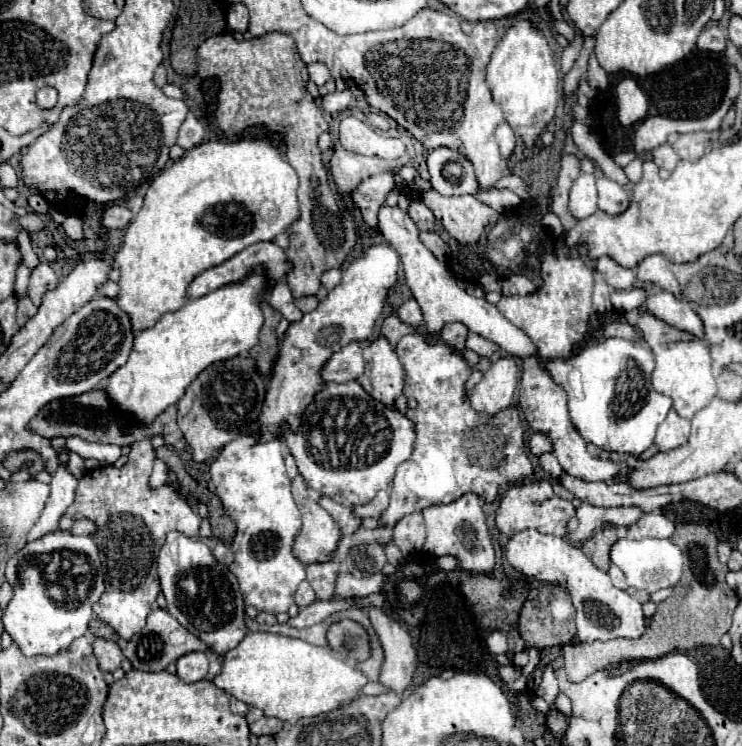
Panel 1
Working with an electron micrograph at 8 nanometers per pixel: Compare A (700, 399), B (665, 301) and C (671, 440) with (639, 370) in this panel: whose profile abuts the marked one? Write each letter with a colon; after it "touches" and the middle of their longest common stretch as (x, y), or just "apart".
A: touches (652, 383)
B: apart
C: touches (658, 427)

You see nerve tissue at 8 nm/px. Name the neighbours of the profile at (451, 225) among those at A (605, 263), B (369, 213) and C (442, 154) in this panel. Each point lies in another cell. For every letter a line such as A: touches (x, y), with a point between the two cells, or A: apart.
A: apart
B: apart
C: touches (452, 195)

